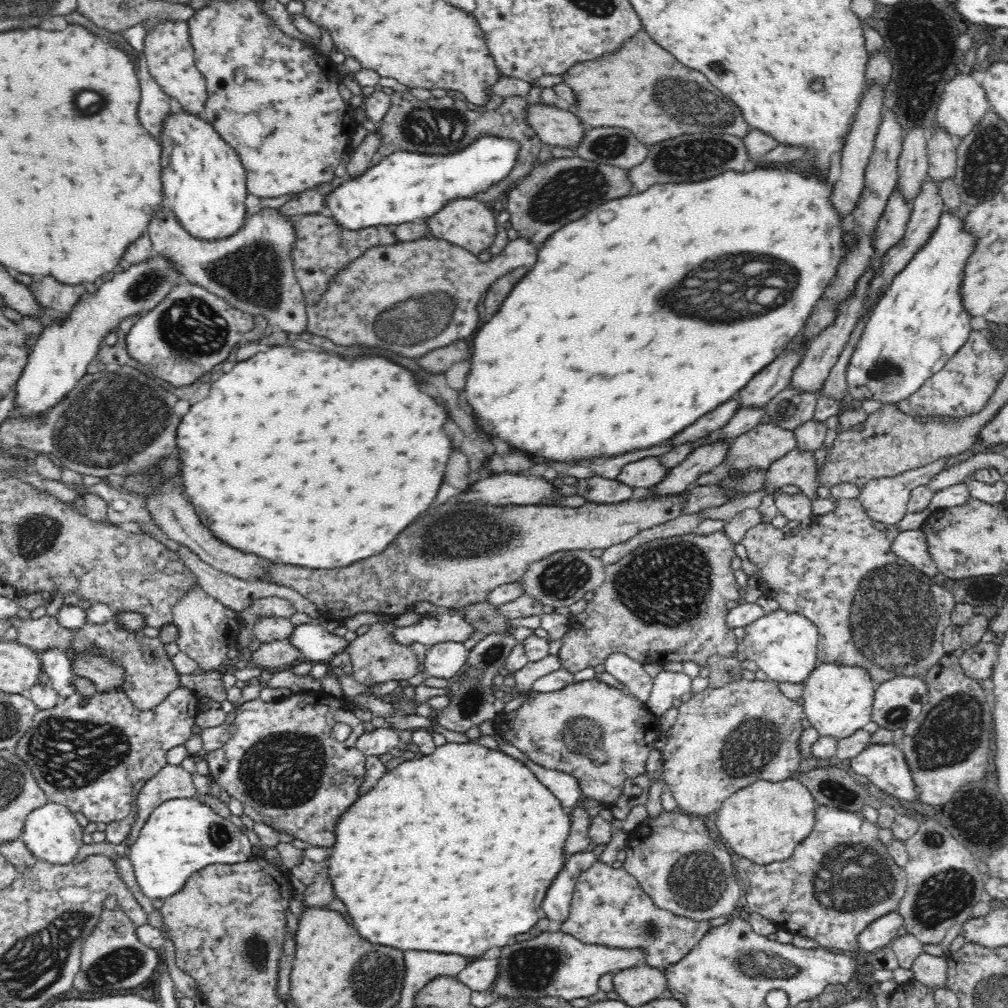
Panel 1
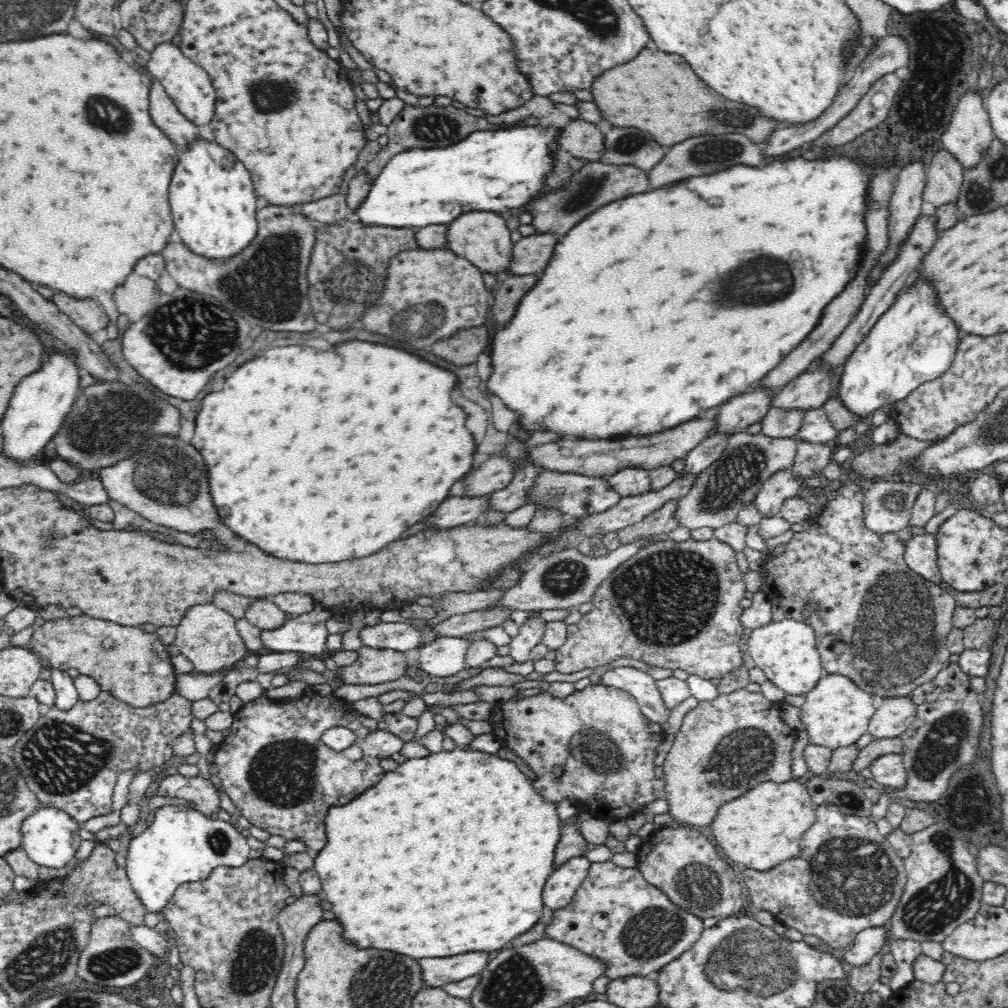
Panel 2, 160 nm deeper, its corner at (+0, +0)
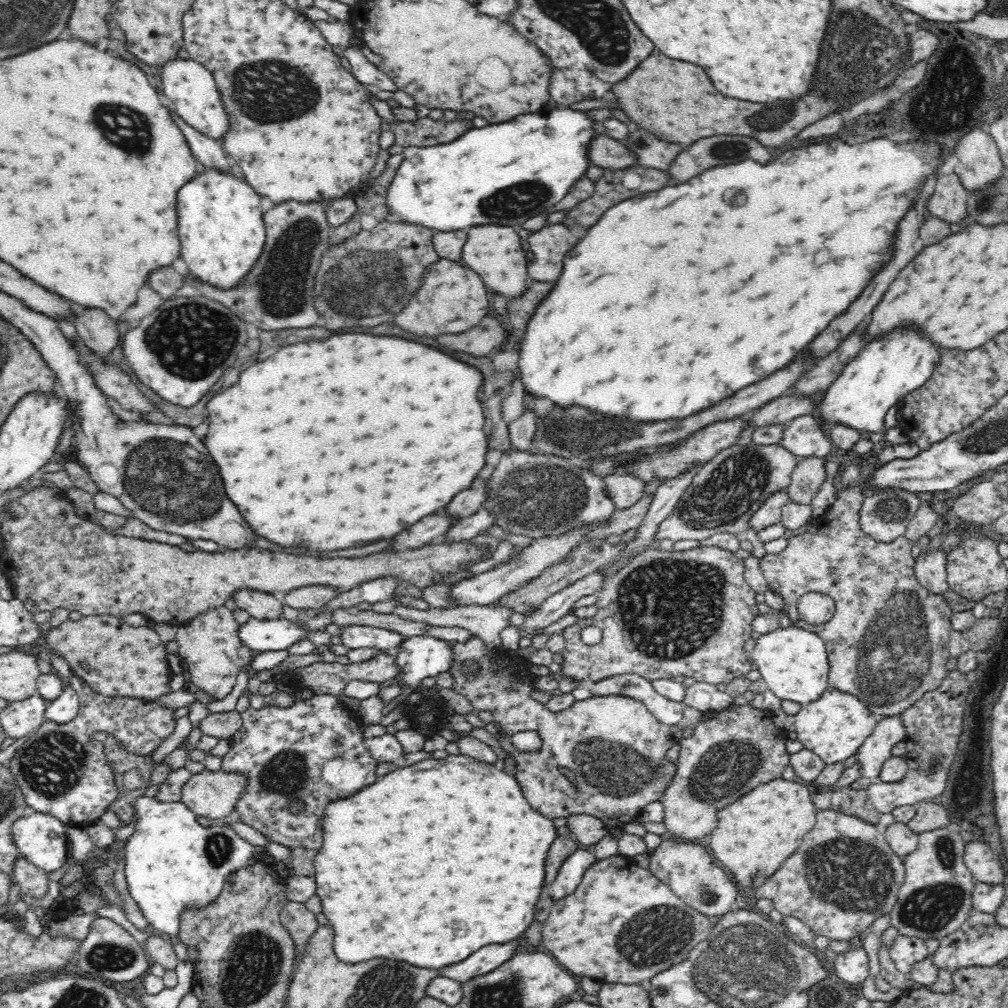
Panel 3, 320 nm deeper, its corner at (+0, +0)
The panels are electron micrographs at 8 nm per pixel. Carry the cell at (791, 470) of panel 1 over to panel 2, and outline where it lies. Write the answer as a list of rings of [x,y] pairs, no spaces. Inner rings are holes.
[[[780,471],[772,475],[762,485],[753,500],[755,509],[762,517],[779,516],[783,502],[790,497],[796,497],[800,488],[800,481],[788,471]]]

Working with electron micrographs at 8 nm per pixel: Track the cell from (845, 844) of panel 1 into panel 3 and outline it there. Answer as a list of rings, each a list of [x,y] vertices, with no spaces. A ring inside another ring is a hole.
[[[818,810],[816,826],[804,836],[801,844],[800,850],[796,850],[751,898],[771,898],[774,908],[783,916],[801,919],[817,936],[826,936],[830,941],[859,938],[868,932],[878,916],[889,914],[905,879],[905,866],[902,858],[890,848],[881,827],[834,810]]]

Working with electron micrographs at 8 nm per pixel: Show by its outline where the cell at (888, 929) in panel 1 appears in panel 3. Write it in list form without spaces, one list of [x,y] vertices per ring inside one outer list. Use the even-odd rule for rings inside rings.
[[[858,947],[845,953],[837,953],[831,973],[849,986],[856,987],[868,978],[869,968],[864,947]]]

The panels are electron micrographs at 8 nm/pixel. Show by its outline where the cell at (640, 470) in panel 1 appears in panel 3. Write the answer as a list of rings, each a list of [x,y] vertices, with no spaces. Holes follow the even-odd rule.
[[[615,472],[606,475],[603,480],[606,483],[607,495],[612,499],[615,509],[626,510],[633,507],[644,495],[644,483],[638,477]]]

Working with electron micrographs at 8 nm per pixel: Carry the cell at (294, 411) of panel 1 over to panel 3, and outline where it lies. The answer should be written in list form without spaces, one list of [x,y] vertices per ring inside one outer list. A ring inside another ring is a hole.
[[[332,334],[322,342],[310,344],[292,344],[280,348],[272,358],[258,362],[240,374],[238,384],[216,394],[206,410],[210,412],[210,434],[206,434],[204,444],[210,450],[226,486],[228,498],[238,506],[244,520],[264,538],[278,546],[307,548],[309,551],[330,552],[346,550],[358,546],[362,540],[386,540],[402,530],[408,530],[406,524],[414,524],[428,514],[444,508],[458,492],[470,488],[472,480],[484,468],[484,458],[488,450],[488,438],[484,434],[484,412],[478,400],[482,386],[482,372],[478,368],[464,364],[456,358],[450,358],[444,352],[438,352],[432,346],[416,344],[412,340],[394,338],[394,336],[374,336],[374,334]],[[402,476],[402,492],[398,492],[396,478]],[[350,490],[350,492],[338,492]],[[398,492],[398,494],[396,494]],[[330,494],[360,494],[360,496],[328,496]],[[380,496],[386,498],[370,498]],[[394,496],[394,498],[388,498]],[[372,524],[372,526],[366,526]],[[400,524],[400,526],[384,526]]]

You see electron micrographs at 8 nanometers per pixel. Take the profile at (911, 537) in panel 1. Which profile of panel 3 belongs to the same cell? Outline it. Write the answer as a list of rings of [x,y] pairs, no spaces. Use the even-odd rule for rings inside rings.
[[[934,550],[915,560],[915,575],[920,584],[928,591],[943,595],[949,589],[946,572],[947,556]]]

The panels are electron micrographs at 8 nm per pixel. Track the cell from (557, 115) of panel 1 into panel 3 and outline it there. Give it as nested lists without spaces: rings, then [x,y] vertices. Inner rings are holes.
[[[596,135],[590,143],[589,157],[592,164],[613,171],[630,169],[639,164],[637,154],[623,142],[603,135]]]

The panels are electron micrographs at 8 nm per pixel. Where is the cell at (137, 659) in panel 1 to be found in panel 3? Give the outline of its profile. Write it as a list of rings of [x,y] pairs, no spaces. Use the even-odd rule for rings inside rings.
[[[112,615],[83,616],[78,621],[68,619],[47,633],[43,636],[46,648],[52,648],[66,658],[74,674],[104,696],[154,701],[154,698],[170,692],[167,652],[152,625],[130,626],[124,619]]]

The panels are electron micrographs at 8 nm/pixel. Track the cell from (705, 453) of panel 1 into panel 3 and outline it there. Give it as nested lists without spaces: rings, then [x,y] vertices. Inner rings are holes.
[[[584,527],[583,529],[570,531],[559,537],[547,536],[539,538],[540,540],[533,540],[522,551],[520,556],[515,556],[510,562],[492,568],[489,571],[479,573],[473,577],[461,579],[456,584],[448,586],[448,589],[450,589],[450,605],[458,607],[470,605],[486,606],[492,604],[492,602],[496,602],[504,594],[519,589],[524,582],[539,577],[545,568],[556,565],[562,558],[568,556],[579,543],[583,542],[582,536],[588,530],[590,530],[590,527]]]

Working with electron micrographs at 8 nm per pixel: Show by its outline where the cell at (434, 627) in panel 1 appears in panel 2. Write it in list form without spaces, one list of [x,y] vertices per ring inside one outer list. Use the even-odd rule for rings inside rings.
[[[381,622],[359,630],[362,646],[406,652],[420,645],[420,631],[408,623]]]

